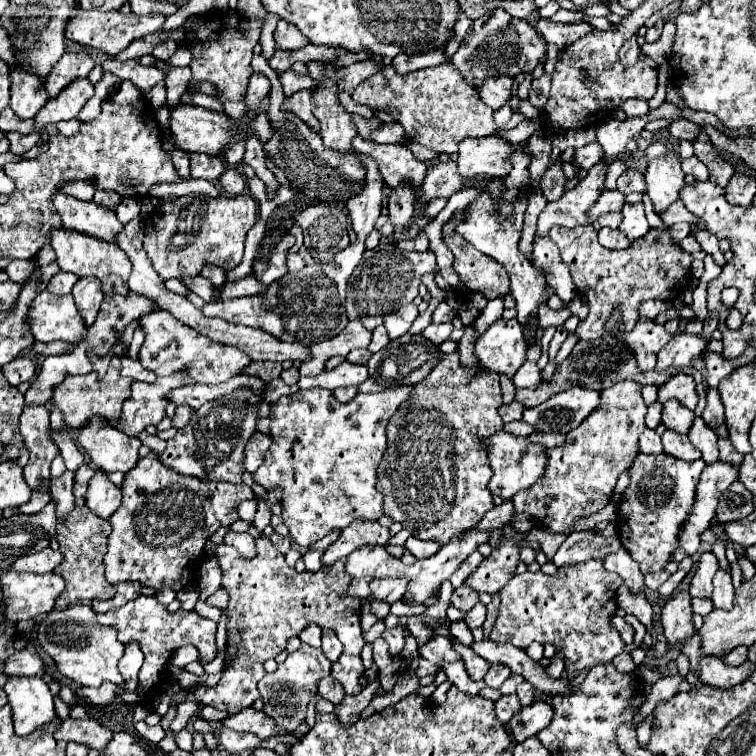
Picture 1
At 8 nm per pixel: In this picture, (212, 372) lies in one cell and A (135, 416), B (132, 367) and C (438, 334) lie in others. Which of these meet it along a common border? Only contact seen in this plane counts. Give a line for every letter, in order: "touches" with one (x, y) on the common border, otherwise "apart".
A: touches (179, 369)
B: touches (145, 367)
C: apart

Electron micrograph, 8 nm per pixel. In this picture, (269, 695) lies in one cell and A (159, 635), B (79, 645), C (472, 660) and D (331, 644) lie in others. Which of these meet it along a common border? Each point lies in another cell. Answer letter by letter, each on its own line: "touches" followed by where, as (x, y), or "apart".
A: apart
B: apart
C: apart
D: touches (328, 658)

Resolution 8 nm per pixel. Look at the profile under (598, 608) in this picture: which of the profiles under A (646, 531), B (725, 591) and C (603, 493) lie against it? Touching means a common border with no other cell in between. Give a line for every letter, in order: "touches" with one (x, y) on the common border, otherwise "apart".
A: apart
B: apart
C: apart

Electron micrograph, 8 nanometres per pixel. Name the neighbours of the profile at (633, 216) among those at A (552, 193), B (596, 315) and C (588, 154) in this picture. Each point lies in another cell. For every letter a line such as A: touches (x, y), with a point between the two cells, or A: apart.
A: apart
B: touches (642, 236)
C: apart

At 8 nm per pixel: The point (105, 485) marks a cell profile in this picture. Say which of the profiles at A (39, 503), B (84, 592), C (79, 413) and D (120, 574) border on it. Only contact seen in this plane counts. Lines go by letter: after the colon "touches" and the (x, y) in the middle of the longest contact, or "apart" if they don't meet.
A: apart
B: touches (95, 513)
C: apart
D: touches (119, 505)

